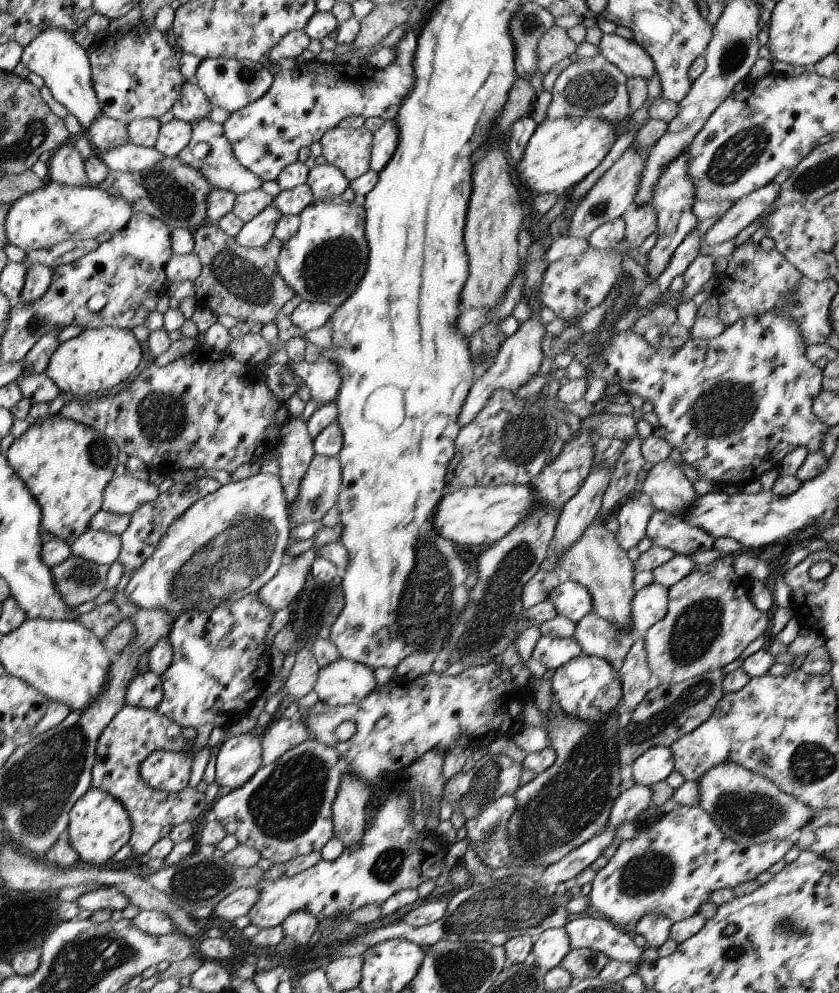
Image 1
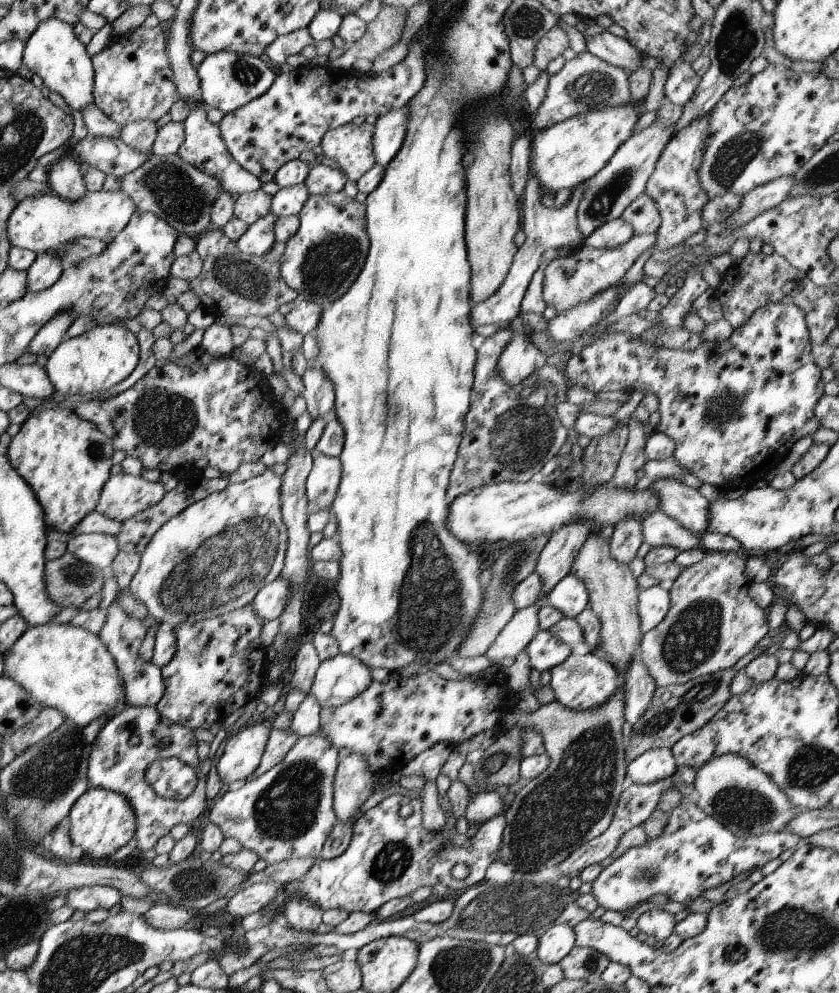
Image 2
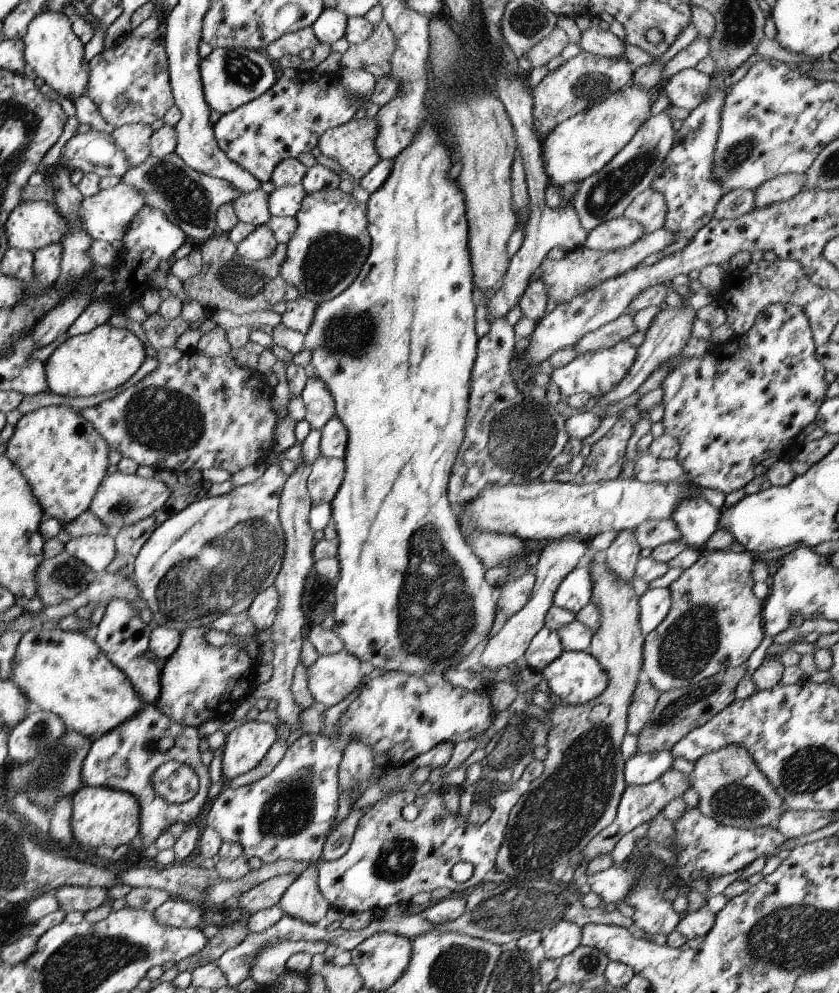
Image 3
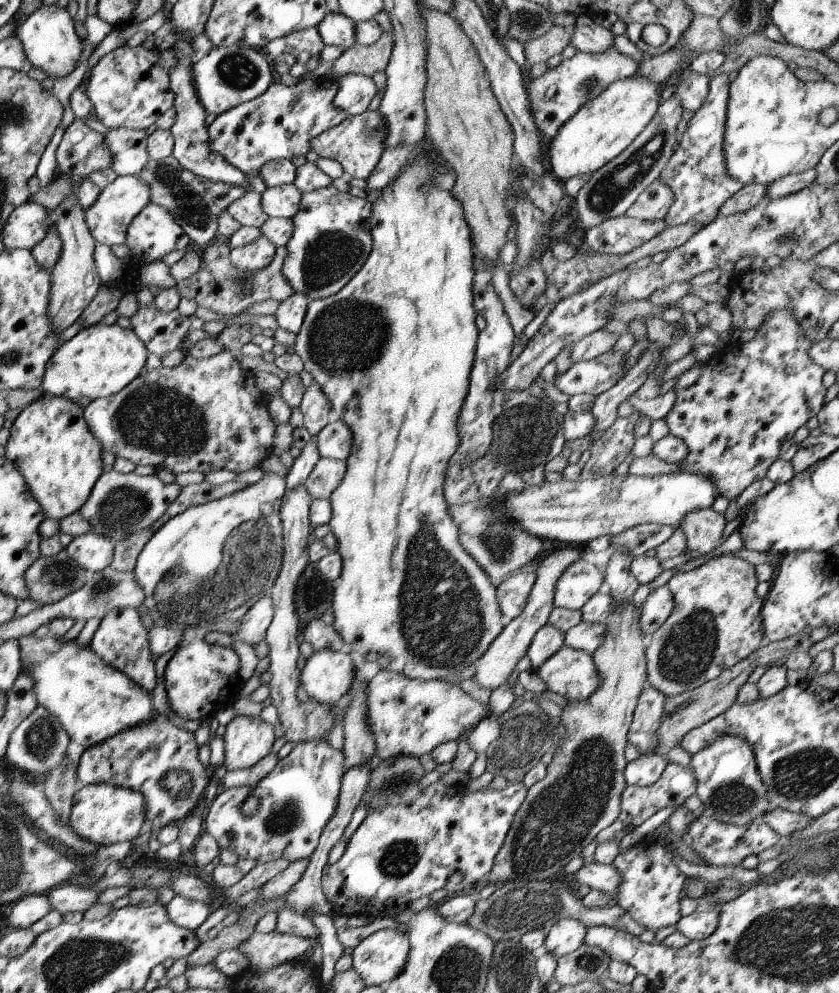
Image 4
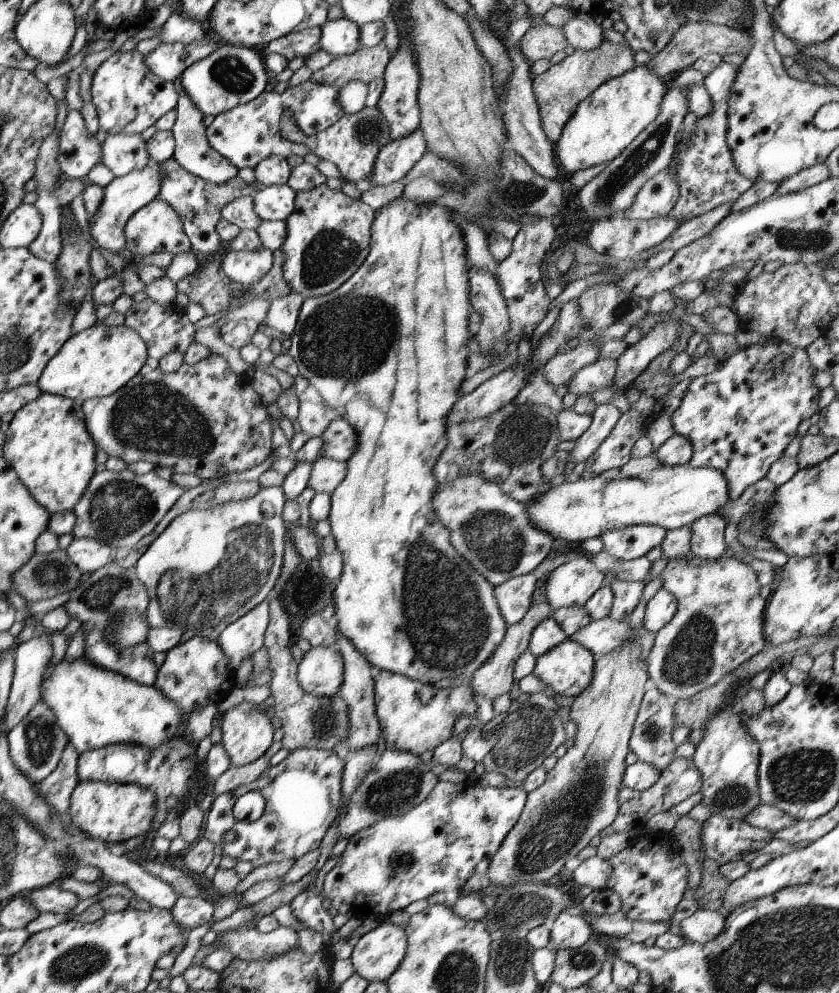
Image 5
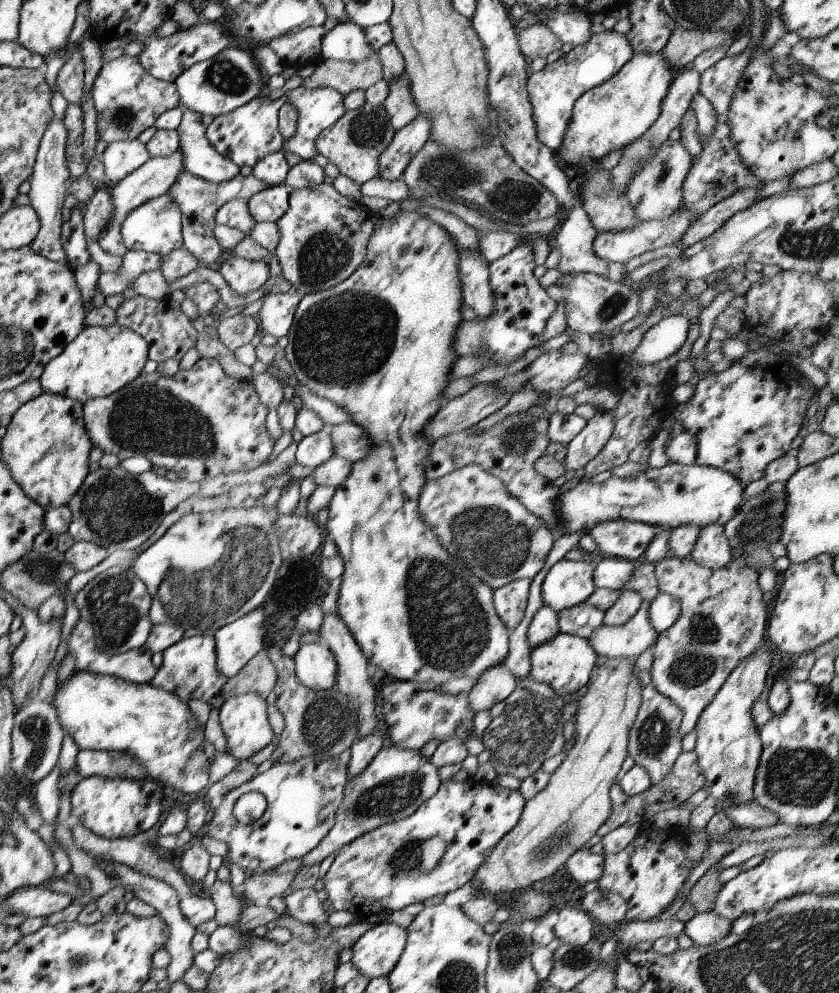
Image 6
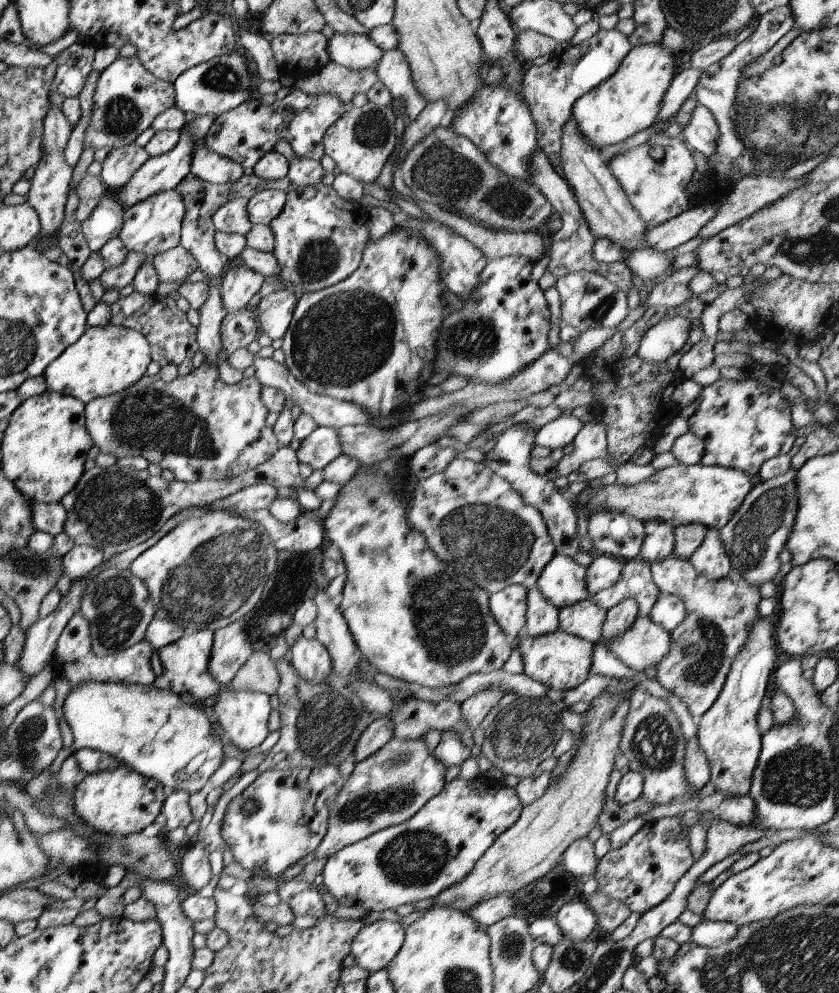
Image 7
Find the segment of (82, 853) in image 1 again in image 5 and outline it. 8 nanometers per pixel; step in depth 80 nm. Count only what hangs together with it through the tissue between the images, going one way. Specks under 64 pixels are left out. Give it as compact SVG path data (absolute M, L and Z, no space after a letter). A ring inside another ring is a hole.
M78 781L70 794L67 815L75 828L92 839L99 839L104 843L121 843L143 834L149 828L154 813L154 793L149 789L141 788L133 783Z

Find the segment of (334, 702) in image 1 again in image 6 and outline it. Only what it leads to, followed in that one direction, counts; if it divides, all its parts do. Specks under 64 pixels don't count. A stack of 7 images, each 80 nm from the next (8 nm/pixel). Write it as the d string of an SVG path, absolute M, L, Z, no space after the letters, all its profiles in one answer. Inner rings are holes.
M319 643L299 645L292 659L295 678L303 687L313 692L335 688L336 660L325 645Z

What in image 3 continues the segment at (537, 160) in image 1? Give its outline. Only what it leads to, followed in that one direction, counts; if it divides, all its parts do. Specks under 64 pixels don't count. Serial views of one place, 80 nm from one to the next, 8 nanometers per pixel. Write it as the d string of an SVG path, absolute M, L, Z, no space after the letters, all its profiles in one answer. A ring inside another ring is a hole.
M629 83L601 102L595 103L591 108L560 122L552 128L552 131L549 131L545 136L541 136L540 153L542 167L548 178L547 184L560 189L567 182L579 183L603 168L631 140L631 137L644 123L644 120L649 118L650 106L647 91Z

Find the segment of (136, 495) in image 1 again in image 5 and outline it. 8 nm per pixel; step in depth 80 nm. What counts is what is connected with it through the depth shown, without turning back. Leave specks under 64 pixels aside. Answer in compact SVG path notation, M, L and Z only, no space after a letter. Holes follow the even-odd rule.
M107 469L101 470L101 472L95 471L85 492L72 508L75 522L71 534L75 539L81 537L97 539L98 542L107 543L112 549L114 547L131 547L142 536L148 535L155 528L161 517L165 516L165 513L175 504L183 491L183 488L175 485L172 481L155 476L153 470L142 475L130 472L129 469L123 469L118 473Z

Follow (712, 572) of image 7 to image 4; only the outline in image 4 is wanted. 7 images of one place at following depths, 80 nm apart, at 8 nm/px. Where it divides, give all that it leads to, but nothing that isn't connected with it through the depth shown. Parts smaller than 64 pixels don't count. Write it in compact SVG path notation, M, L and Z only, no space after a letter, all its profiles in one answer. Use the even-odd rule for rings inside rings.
M705 507L686 512L676 527L685 535L686 551L690 555L704 556L723 542L721 535L725 523L723 513Z

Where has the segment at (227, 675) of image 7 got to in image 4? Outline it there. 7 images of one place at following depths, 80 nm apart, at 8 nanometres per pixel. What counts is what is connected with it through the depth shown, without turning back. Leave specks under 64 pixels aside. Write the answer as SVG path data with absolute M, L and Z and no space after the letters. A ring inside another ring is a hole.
M269 595L262 596L245 612L242 616L240 628L235 634L231 634L231 637L250 643L254 647L260 640L264 639L272 616L272 598Z

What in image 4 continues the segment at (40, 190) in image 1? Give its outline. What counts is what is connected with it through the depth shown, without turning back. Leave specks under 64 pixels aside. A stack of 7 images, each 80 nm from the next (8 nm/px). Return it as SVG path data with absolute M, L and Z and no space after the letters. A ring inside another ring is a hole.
M117 175L112 183L99 191L97 198L83 210L88 233L97 244L106 247L124 244L126 229L133 217L149 202L148 186L135 175ZM25 201L9 214L2 228L4 248L31 250L48 231L52 217L40 204Z

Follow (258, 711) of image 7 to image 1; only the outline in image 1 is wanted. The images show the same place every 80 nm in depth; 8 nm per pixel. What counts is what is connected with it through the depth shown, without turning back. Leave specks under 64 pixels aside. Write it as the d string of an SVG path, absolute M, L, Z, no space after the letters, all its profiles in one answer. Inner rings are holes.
M254 729L246 734L237 734L231 736L220 744L218 751L216 751L214 759L210 763L213 781L219 786L219 788L238 789L245 784L246 780L249 780L253 773L261 766L261 753L262 744L260 741L261 733Z

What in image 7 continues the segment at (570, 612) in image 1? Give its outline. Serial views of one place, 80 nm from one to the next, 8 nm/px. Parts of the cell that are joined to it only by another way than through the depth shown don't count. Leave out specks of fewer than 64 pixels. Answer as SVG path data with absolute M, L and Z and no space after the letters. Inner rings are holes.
M555 553L537 577L535 588L559 610L589 598L585 571L570 556Z

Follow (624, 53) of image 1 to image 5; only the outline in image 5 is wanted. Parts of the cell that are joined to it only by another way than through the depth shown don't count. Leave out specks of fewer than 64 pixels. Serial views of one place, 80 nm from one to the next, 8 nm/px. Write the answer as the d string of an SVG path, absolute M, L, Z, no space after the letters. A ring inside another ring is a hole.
M573 13L572 18L561 28L569 46L574 49L596 49L603 39L602 28L586 13Z

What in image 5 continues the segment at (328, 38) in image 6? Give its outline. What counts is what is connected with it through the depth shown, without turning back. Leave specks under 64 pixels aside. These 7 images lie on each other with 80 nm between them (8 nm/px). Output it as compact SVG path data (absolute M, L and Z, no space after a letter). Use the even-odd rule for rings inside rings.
M345 17L325 21L320 26L320 48L335 57L348 55L361 47L358 30L359 27Z

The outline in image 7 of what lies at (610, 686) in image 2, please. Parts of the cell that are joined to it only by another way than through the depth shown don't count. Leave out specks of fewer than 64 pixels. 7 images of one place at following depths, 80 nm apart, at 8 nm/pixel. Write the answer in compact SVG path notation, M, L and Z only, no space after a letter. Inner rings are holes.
M559 630L540 637L529 637L524 634L520 636L518 643L518 651L522 656L521 672L549 689L574 689L589 675L593 647L589 641Z

